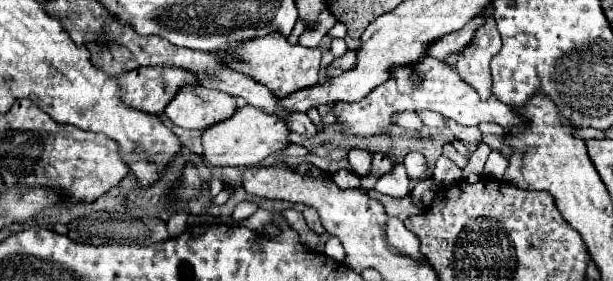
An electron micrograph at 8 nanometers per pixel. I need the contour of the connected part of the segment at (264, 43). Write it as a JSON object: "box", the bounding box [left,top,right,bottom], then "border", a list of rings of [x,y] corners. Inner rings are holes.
{"box":[229,33,321,97],"border":[[[269,33],[261,39],[251,39],[243,45],[239,45],[235,51],[231,51],[237,61],[233,61],[229,67],[235,71],[241,71],[255,79],[257,83],[265,85],[271,93],[277,97],[285,97],[293,93],[295,89],[305,89],[309,85],[319,83],[319,61],[321,61],[321,49],[307,49],[301,45],[289,45],[287,39],[279,33]]]}

